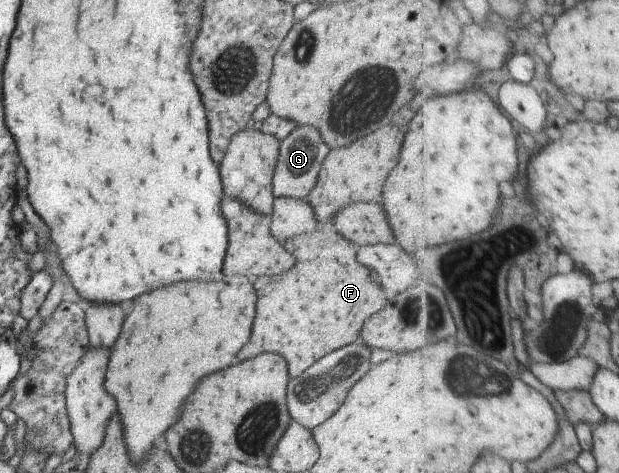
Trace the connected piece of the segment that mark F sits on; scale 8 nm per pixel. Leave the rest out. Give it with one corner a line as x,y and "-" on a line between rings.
329,229
295,235
285,241
285,249
295,257
295,265
287,273
255,279
255,293
257,293
255,319
251,325
249,341
237,353
237,361
249,359
263,351
277,353
283,359
287,355
287,373
289,373
289,377
294,378
301,375
321,355
355,341
363,321
369,315
377,313
385,305
385,295
369,279
369,271
355,263
355,249
341,235
337,235

